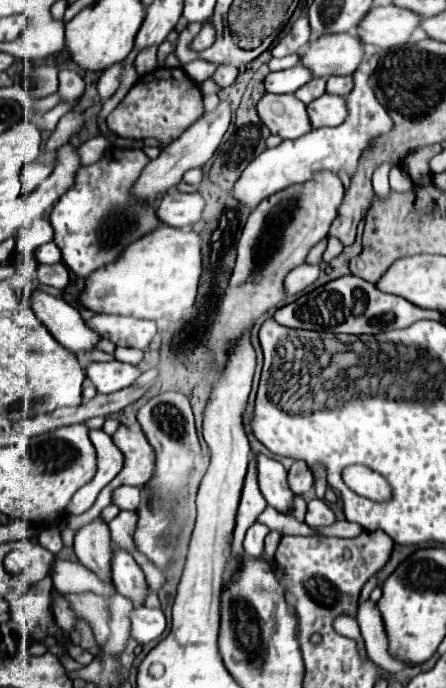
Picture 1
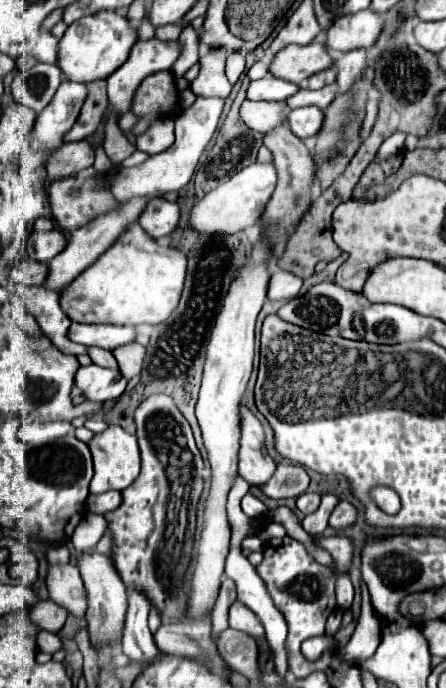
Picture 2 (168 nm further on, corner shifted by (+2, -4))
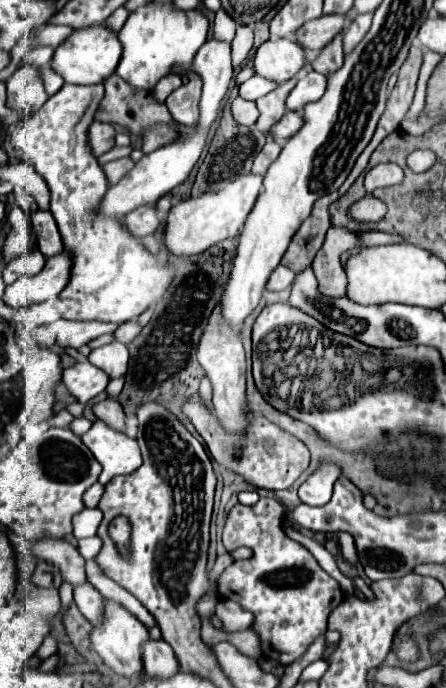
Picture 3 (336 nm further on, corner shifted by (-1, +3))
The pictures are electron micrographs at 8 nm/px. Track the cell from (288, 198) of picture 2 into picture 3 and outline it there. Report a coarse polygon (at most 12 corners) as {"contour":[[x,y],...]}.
{"contour":[[297,78],[279,84],[277,90],[257,100],[257,130],[269,130],[287,112],[285,100]]}

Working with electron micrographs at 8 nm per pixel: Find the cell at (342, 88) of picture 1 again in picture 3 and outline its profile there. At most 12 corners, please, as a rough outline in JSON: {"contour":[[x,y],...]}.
{"contour":[[315,70],[299,78],[287,108],[303,110],[327,90],[327,78]]}

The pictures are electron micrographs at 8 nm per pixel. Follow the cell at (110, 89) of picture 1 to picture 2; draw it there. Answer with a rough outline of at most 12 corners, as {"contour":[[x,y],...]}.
{"contour":[[138,39],[108,81],[118,117],[140,83],[172,69],[180,41]]}

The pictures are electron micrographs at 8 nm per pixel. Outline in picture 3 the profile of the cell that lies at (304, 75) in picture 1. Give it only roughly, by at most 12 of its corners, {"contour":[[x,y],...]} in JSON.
{"contour":[[253,76],[239,86],[239,96],[259,100],[277,84]]}

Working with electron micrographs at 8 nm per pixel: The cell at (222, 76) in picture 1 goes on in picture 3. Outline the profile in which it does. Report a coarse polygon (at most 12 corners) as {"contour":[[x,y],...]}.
{"contour":[[237,26],[231,42],[233,68],[245,64],[253,48],[253,28]]}

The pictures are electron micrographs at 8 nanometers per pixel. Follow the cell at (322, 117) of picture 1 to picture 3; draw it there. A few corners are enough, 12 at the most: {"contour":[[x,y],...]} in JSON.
{"contour":[[285,112],[271,128],[277,140],[291,138],[303,126],[301,112]]}

